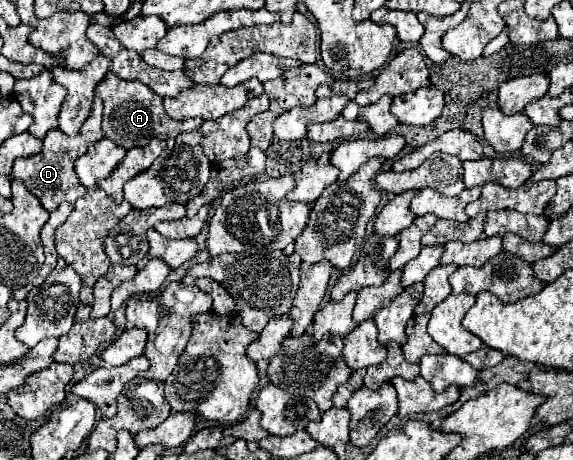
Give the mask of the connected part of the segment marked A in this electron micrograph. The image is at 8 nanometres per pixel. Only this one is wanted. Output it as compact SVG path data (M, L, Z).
M107 72L107 76L97 84L95 94L105 102L103 110L103 134L123 146L125 150L135 146L145 146L151 138L175 138L181 132L191 132L201 126L201 118L189 118L189 120L173 120L165 114L163 98L153 94L151 88L143 86L135 80L123 80L115 76L113 72Z

